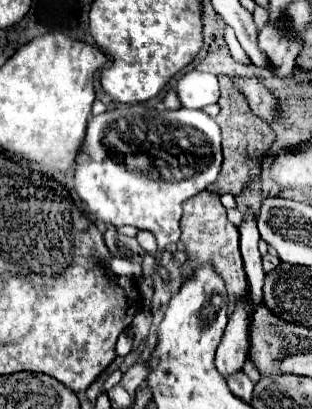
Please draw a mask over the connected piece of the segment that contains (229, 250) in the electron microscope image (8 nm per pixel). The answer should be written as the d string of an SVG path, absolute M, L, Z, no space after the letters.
M201 191L199 195L195 195L183 203L181 243L185 245L185 253L189 255L187 263L183 263L185 275L189 275L201 263L211 263L223 275L231 303L237 303L245 295L247 279L245 279L243 259L241 259L241 251L239 251L239 231L233 223L229 223L227 211L221 205L219 195Z

